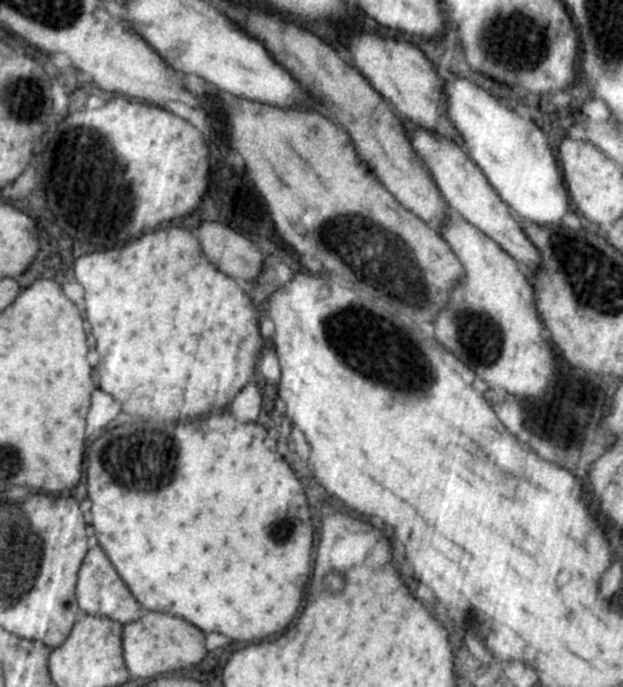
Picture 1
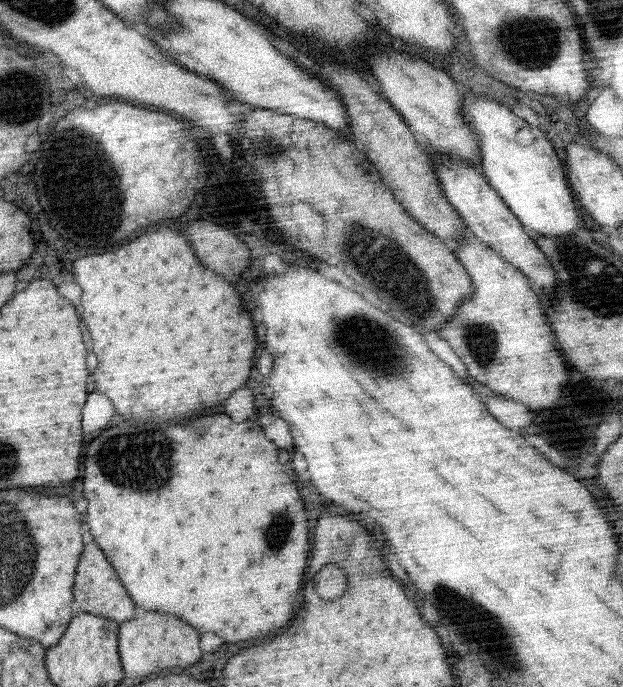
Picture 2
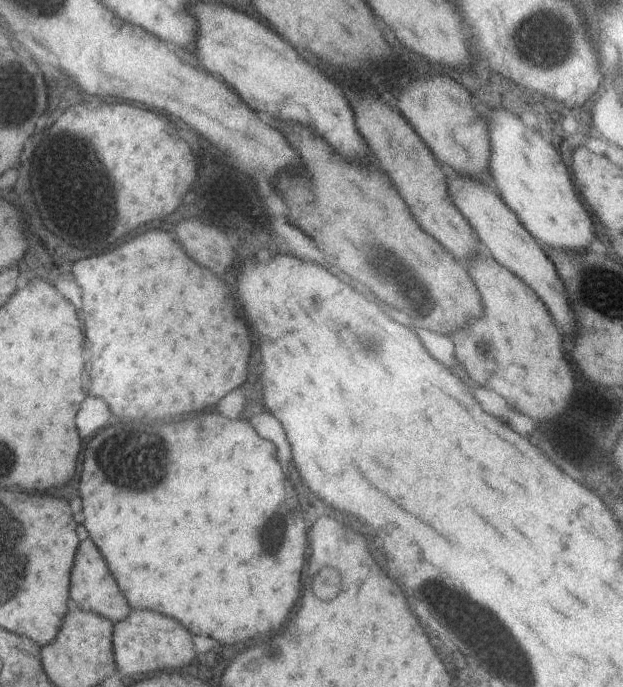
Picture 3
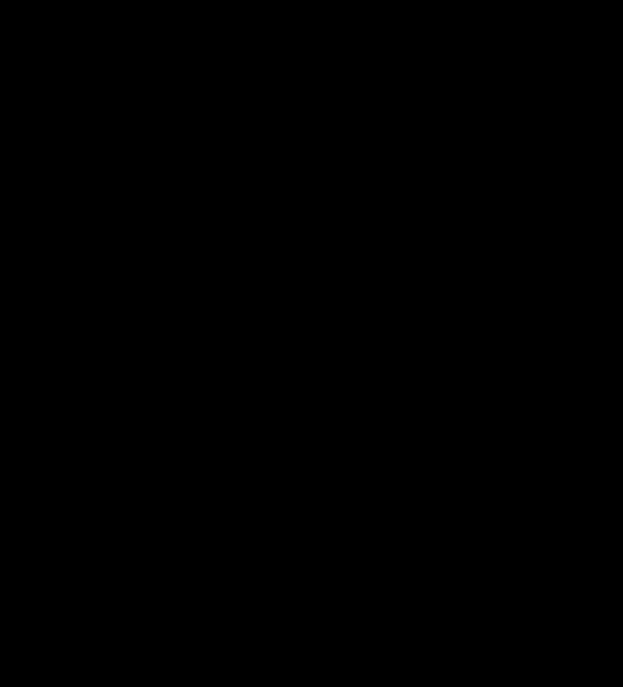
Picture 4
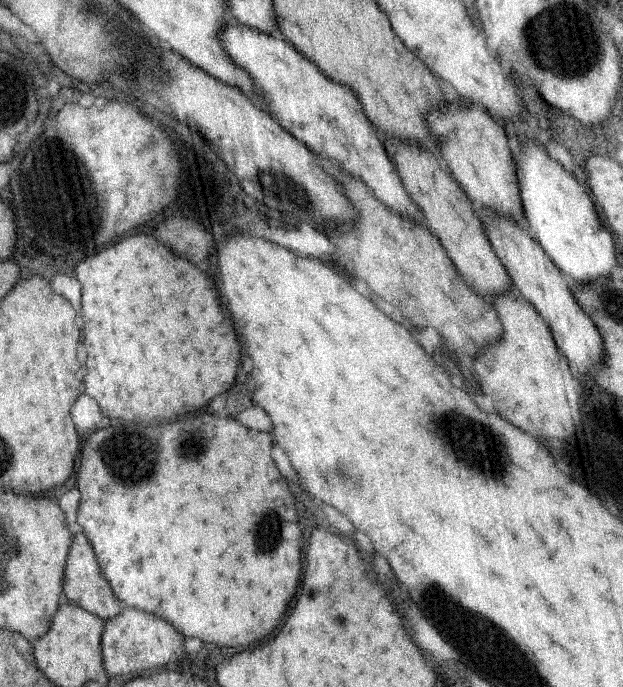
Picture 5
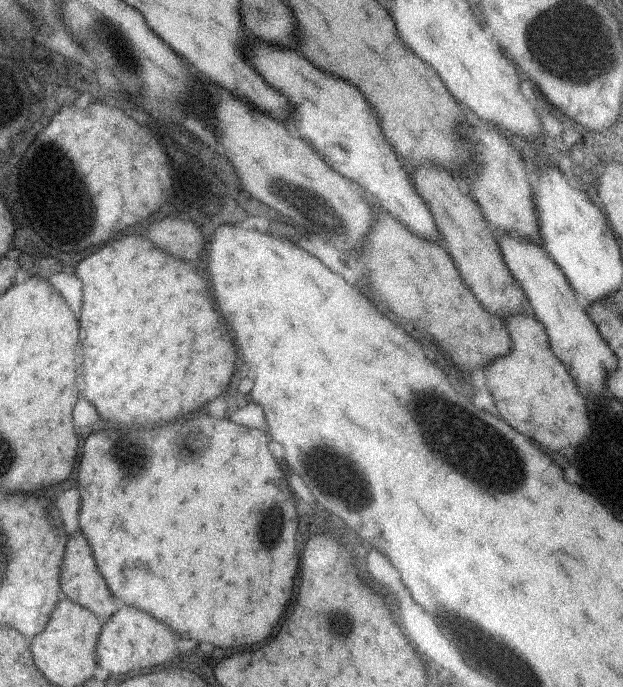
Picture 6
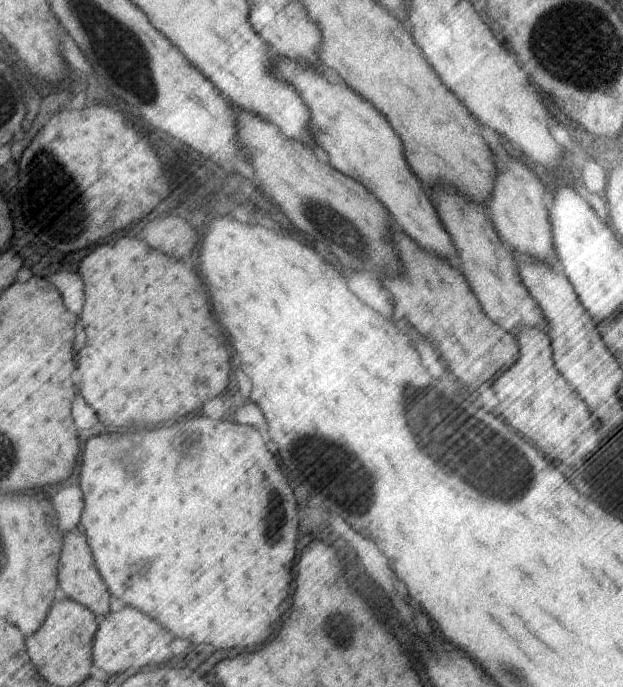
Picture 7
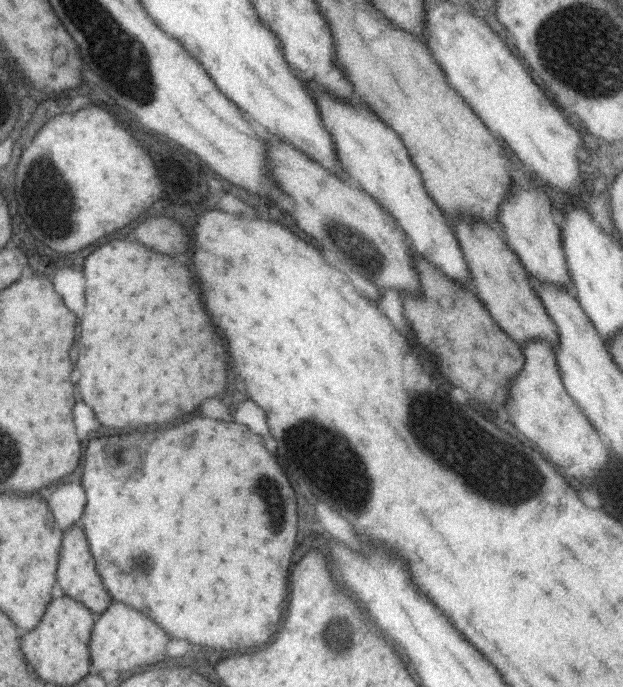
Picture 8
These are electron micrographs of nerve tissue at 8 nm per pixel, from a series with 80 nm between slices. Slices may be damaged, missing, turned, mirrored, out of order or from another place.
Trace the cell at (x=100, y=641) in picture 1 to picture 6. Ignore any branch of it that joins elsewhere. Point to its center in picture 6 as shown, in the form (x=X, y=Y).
(x=65, y=651)

